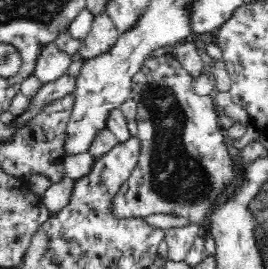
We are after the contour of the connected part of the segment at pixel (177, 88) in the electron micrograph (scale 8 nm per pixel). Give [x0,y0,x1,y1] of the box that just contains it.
[108,53,239,230]

